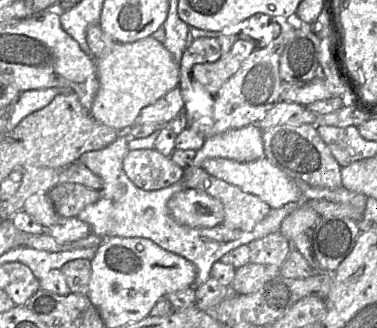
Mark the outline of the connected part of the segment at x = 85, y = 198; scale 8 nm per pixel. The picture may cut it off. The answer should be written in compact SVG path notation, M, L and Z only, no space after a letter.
M60 182L53 186L47 193L53 206L60 217L77 217L78 214L90 204L95 203L100 197L100 191L88 188L73 182Z

